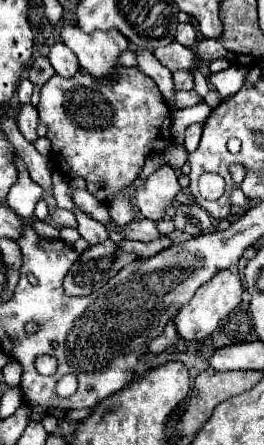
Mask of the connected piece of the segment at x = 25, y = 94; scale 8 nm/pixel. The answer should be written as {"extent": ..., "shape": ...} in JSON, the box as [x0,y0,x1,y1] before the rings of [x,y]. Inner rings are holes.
{"extent":[17,79,33,103],"shape":[[[23,79],[23,81],[19,83],[19,87],[17,87],[17,97],[19,97],[19,101],[21,101],[21,103],[29,103],[31,93],[33,93],[33,83],[31,83],[29,79]]]}

